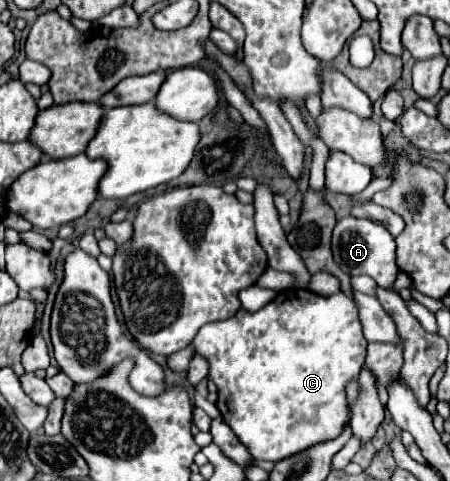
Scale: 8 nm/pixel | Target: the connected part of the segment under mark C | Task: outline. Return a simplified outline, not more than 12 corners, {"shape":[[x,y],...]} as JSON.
{"shape":[[289,288],[205,324],[217,408],[255,460],[337,438],[357,306]]}

